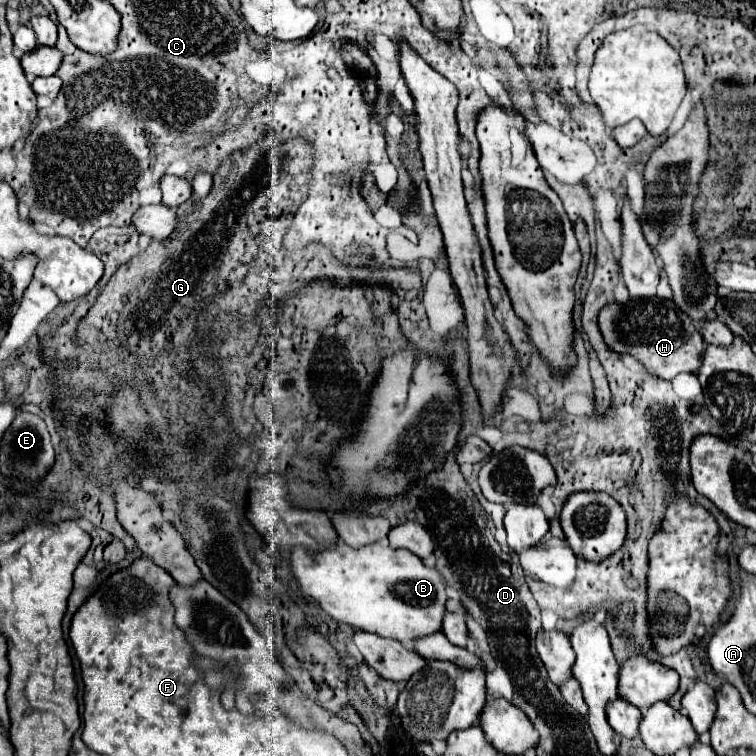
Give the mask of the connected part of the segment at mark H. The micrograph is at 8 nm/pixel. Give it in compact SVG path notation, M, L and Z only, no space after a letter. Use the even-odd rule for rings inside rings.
M641 298L627 304L611 304L599 312L599 328L607 346L617 354L635 356L645 368L663 380L673 380L681 372L697 372L701 366L701 354L705 352L705 340L695 328L693 320L681 312L673 300Z

